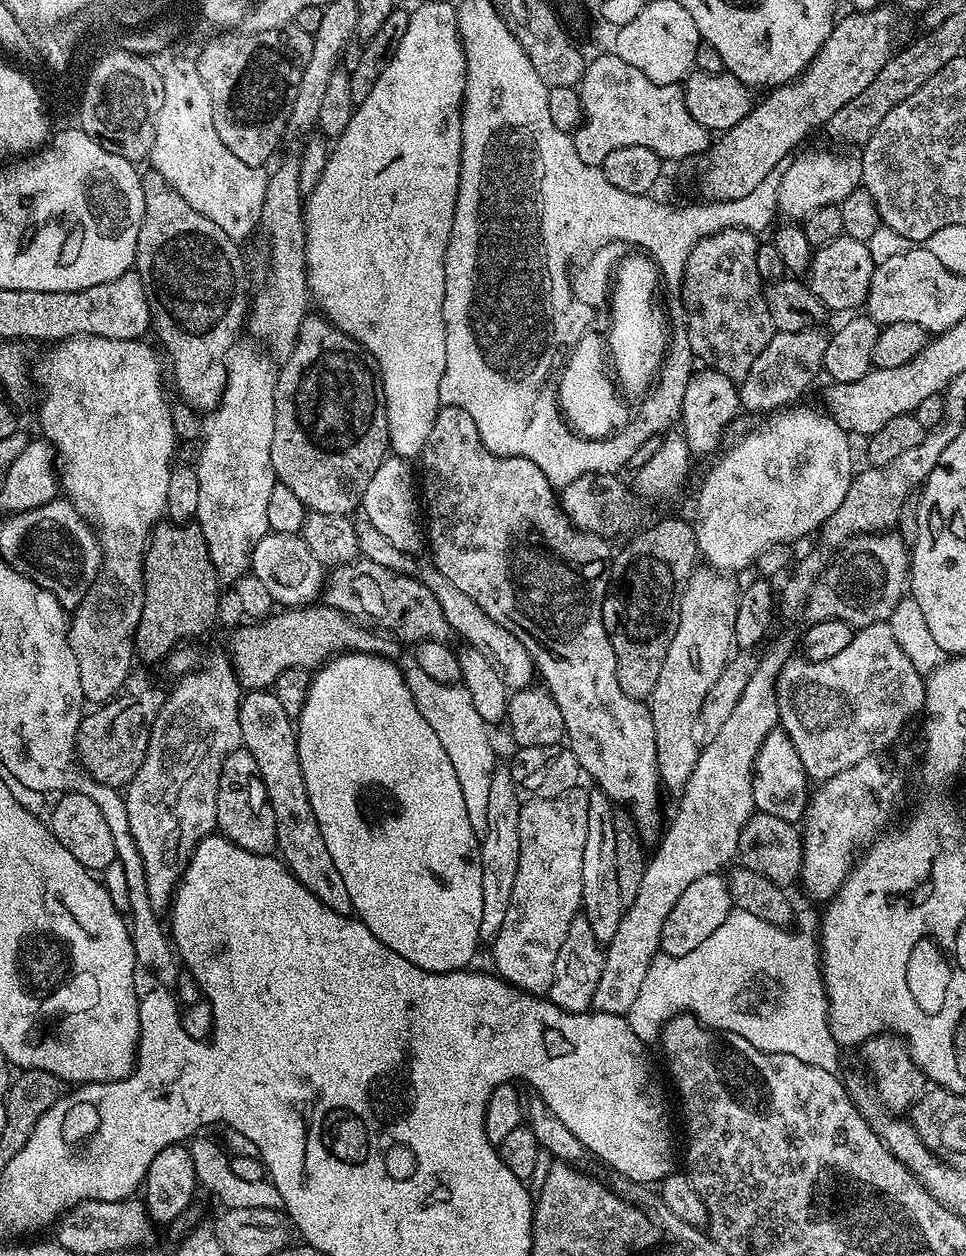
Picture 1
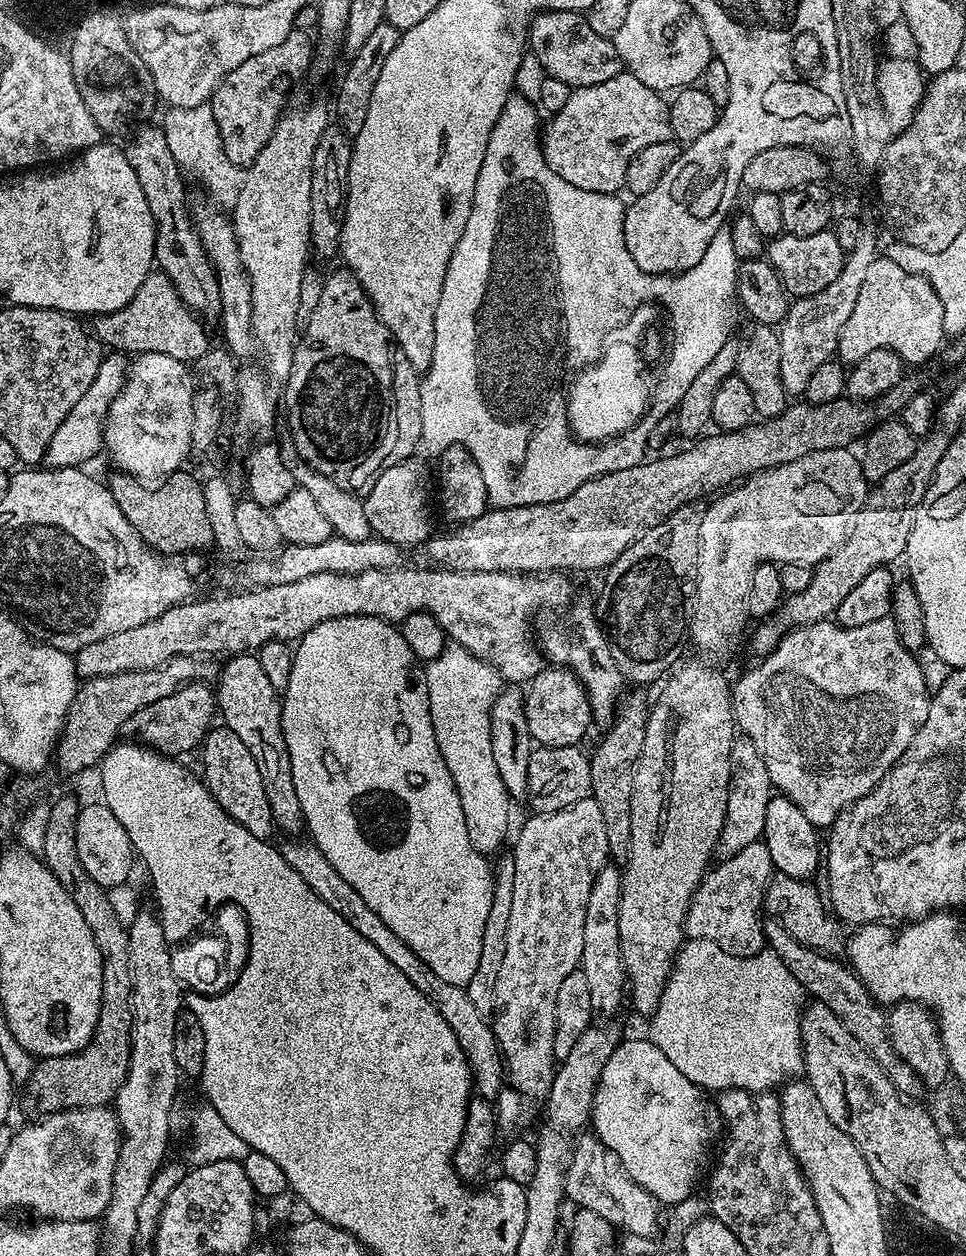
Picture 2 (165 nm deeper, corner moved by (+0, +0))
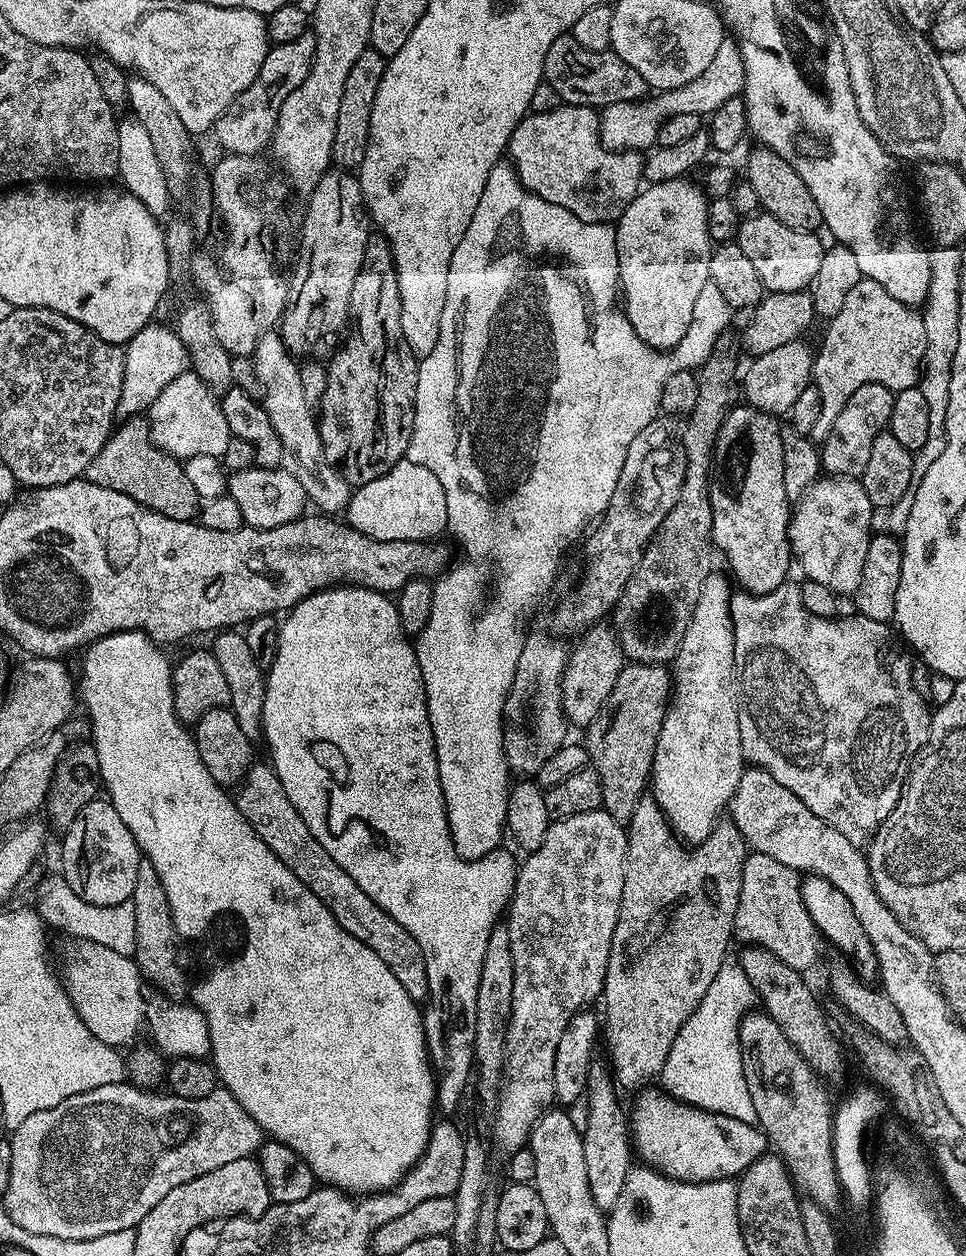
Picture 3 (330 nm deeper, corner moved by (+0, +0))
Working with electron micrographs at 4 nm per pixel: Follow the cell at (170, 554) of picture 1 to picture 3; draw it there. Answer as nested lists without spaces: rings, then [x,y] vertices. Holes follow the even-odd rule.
[[[143,415],[129,416],[121,424],[124,425],[113,431],[102,450],[98,450],[94,462],[90,462],[86,479],[94,486],[118,490],[118,494],[126,494],[126,498],[134,498],[134,502],[145,504],[158,514],[166,514],[166,518],[195,521],[202,501],[190,478],[186,478],[183,463],[152,441],[152,429]]]

